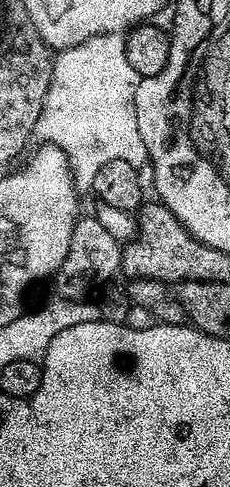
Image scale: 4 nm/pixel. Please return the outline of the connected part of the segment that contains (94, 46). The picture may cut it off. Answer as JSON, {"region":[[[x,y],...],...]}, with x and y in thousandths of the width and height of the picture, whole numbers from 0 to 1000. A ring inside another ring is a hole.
{"region":[[[487,64],[378,76],[343,92],[243,107],[152,277],[183,296],[252,302],[287,318],[339,394],[400,394],[413,355],[465,331],[552,331],[600,347],[635,341],[639,298],[604,281],[587,240],[600,168],[587,142],[552,127],[539,70]]]}

